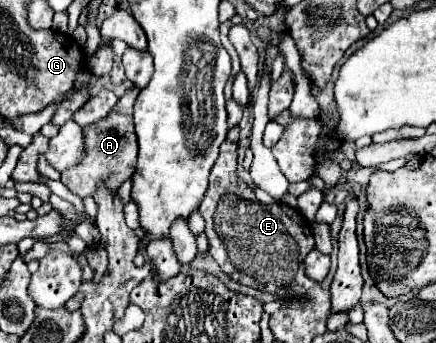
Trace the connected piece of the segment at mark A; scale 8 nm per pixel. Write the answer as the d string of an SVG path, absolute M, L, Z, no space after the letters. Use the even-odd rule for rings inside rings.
M132 86L126 90L126 94L118 100L114 110L108 114L106 120L96 122L94 126L86 126L86 158L78 164L74 170L62 172L62 182L78 196L92 196L94 186L106 178L110 182L112 190L118 190L120 184L130 178L136 170L136 156L138 156L138 142L136 142L136 132L134 132L134 120L132 120L132 106L136 102L140 88Z

